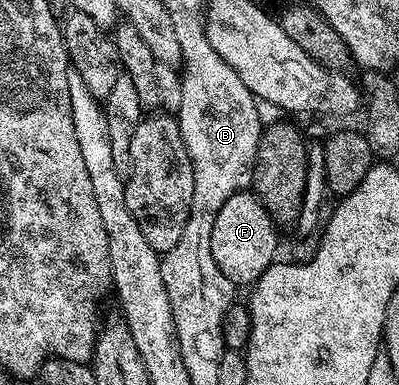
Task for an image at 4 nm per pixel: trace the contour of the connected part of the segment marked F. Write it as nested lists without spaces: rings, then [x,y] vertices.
[[[244,192],[229,196],[225,204],[221,204],[221,212],[217,212],[217,220],[213,220],[211,243],[213,244],[213,260],[217,260],[217,268],[225,272],[232,287],[254,287],[256,280],[276,261],[275,253],[279,250],[279,234],[275,221],[254,193]]]

